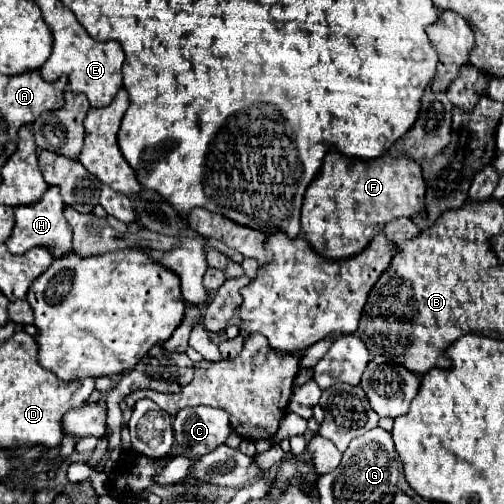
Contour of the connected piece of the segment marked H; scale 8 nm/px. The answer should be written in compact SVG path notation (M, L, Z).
M50 187L42 195L42 199L38 203L16 207L14 213L16 213L16 225L14 225L12 235L6 241L6 247L8 247L10 253L22 255L22 253L26 253L32 247L46 247L46 249L50 249L54 259L72 253L72 231L70 231L66 219L64 219L64 203L62 203L62 197L60 197L60 189Z

